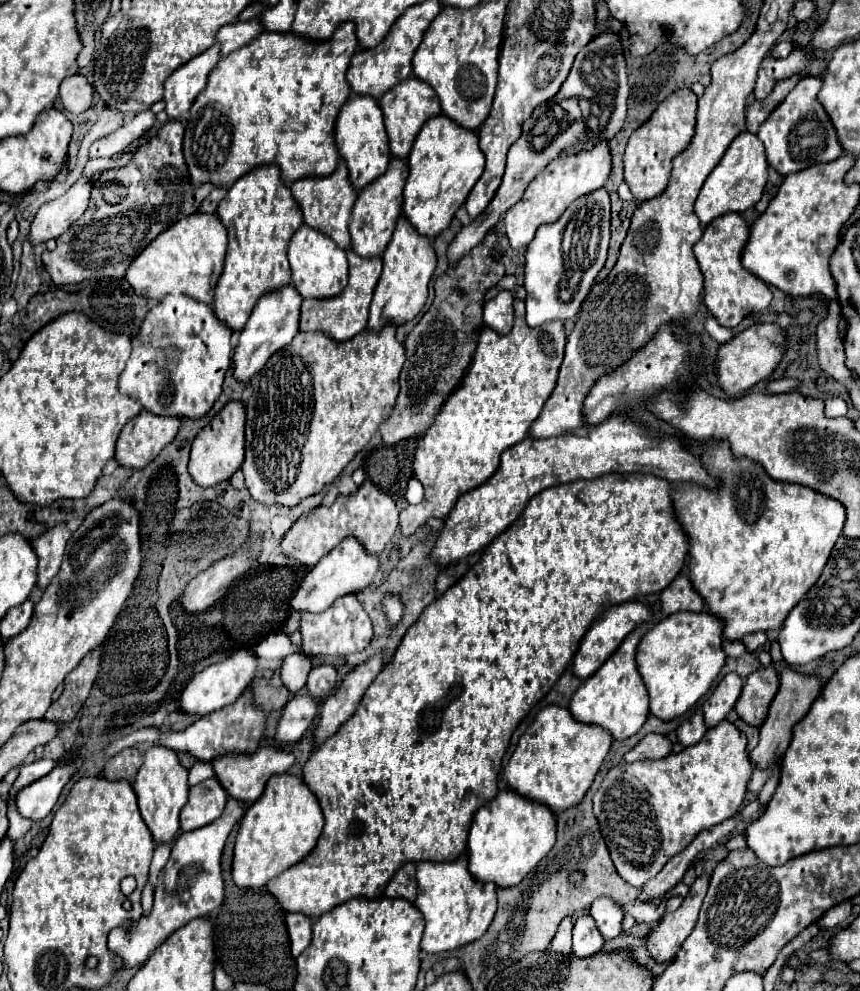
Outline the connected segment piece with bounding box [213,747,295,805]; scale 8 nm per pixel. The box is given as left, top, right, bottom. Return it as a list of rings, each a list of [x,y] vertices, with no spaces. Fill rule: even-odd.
[[[259,747],[255,753],[231,753],[231,755],[221,755],[213,761],[213,769],[217,779],[221,781],[221,785],[229,791],[229,795],[235,795],[239,801],[243,801],[245,805],[251,805],[253,801],[257,801],[257,797],[261,797],[265,783],[271,775],[283,773],[293,765],[295,757],[293,753],[289,753],[287,749],[267,749],[267,747]]]

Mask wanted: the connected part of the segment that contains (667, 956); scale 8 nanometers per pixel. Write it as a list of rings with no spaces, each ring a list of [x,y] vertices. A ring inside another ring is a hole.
[[[699,877],[691,885],[689,895],[683,899],[681,907],[673,913],[665,913],[657,923],[657,927],[653,927],[647,933],[645,947],[657,963],[669,963],[675,957],[675,953],[681,949],[683,941],[693,931],[707,887],[709,887],[709,877]]]

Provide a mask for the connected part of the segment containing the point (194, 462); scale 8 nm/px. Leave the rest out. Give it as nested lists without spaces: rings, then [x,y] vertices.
[[[229,401],[193,439],[189,473],[195,483],[203,487],[217,485],[231,479],[231,475],[243,465],[245,453],[245,405],[241,401]]]

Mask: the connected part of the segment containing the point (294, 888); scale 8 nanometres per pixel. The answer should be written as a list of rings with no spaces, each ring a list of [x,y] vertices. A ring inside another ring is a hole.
[[[627,473],[627,475],[601,475],[591,481],[581,481],[581,491],[575,491],[573,485],[555,485],[537,493],[519,515],[519,519],[507,527],[495,541],[485,549],[479,563],[463,575],[459,583],[449,587],[441,597],[437,597],[419,619],[409,627],[405,637],[401,639],[393,659],[383,667],[377,679],[369,685],[363,695],[359,709],[355,715],[339,729],[339,733],[331,735],[325,743],[319,745],[303,765],[303,781],[315,793],[321,803],[325,815],[323,833],[315,845],[315,849],[297,865],[283,871],[279,877],[267,883],[267,891],[277,897],[285,911],[299,911],[307,917],[319,917],[333,909],[335,905],[351,899],[351,897],[367,897],[379,899],[387,881],[393,877],[395,869],[407,861],[453,861],[467,851],[467,835],[477,809],[481,809],[491,797],[497,793],[497,777],[501,759],[509,747],[509,739],[519,725],[519,721],[529,713],[529,709],[547,693],[553,683],[567,669],[573,659],[579,641],[587,633],[589,625],[603,615],[609,607],[619,605],[623,601],[631,601],[645,595],[661,593],[685,567],[689,553],[689,537],[677,519],[673,505],[673,485],[655,475],[643,473]]]

